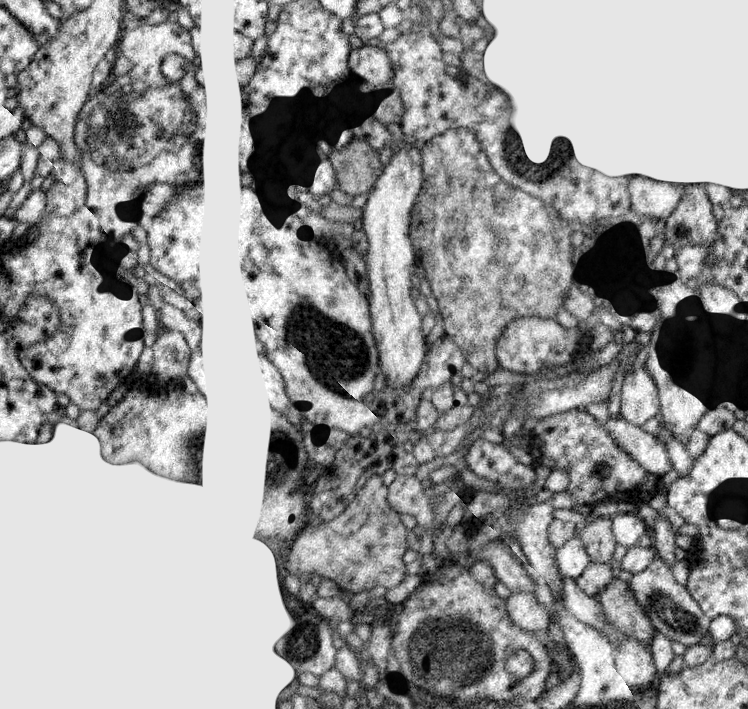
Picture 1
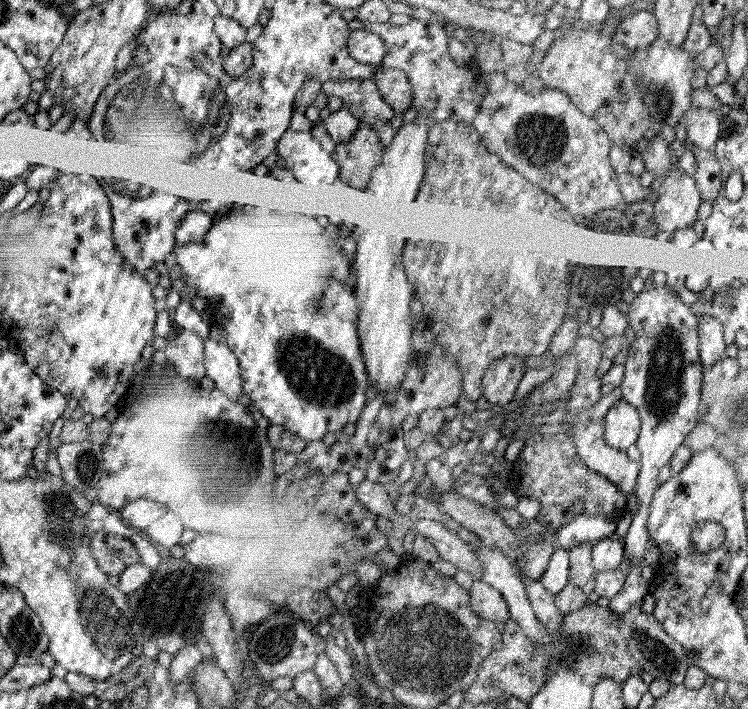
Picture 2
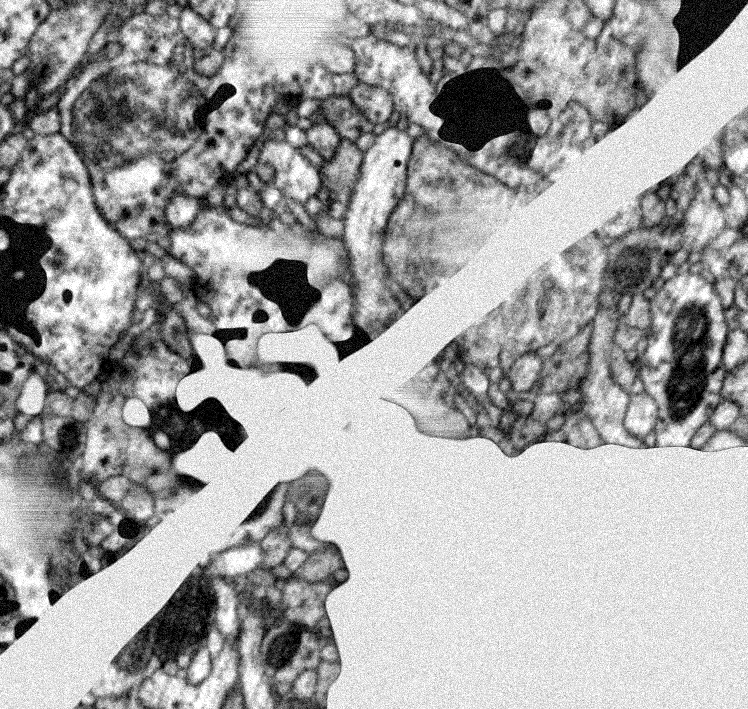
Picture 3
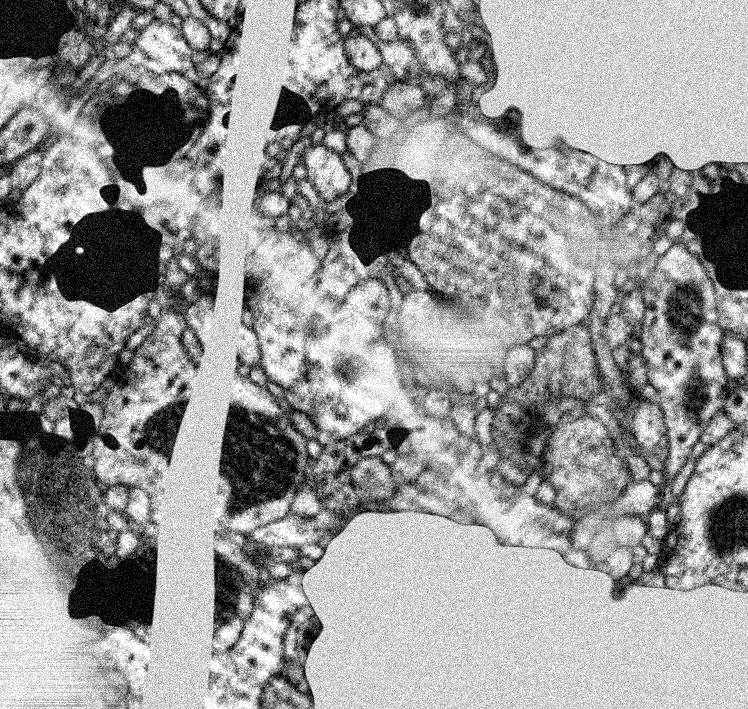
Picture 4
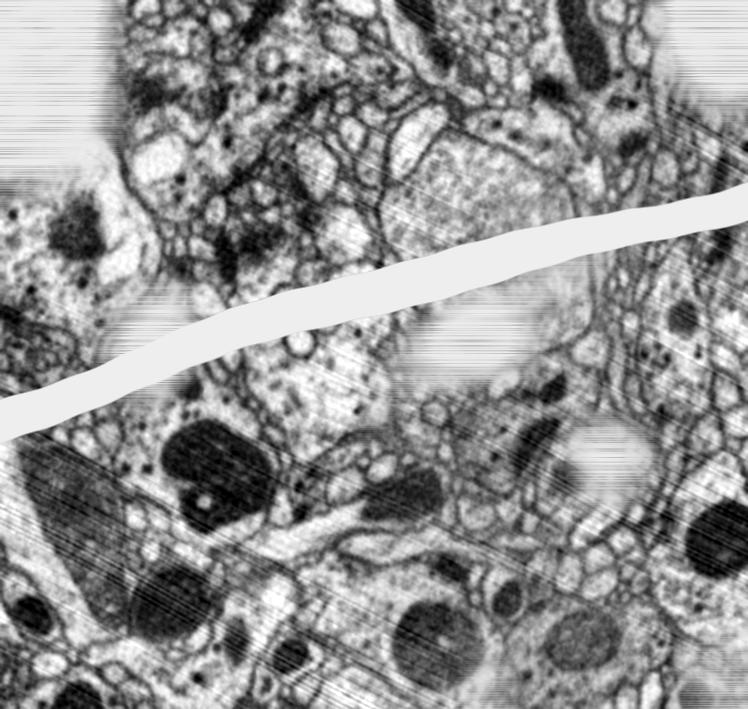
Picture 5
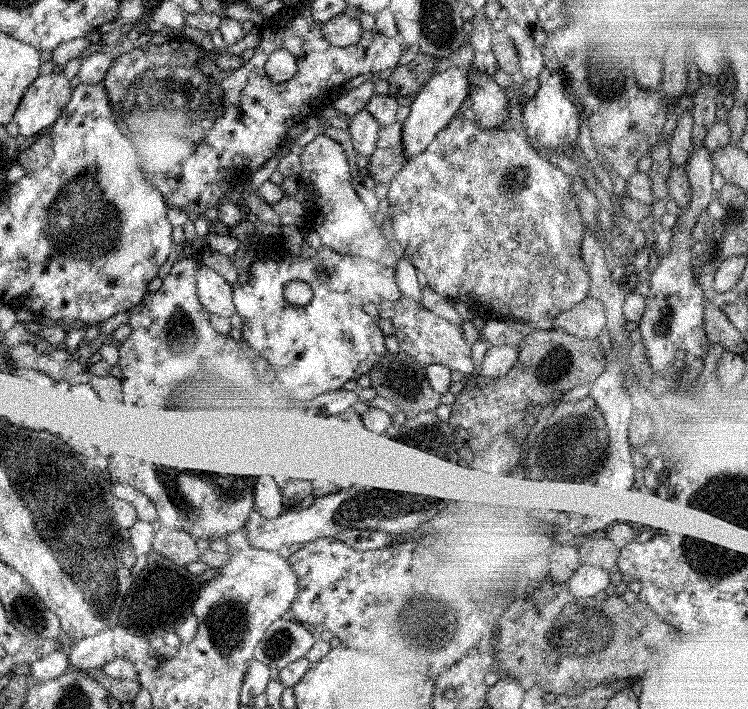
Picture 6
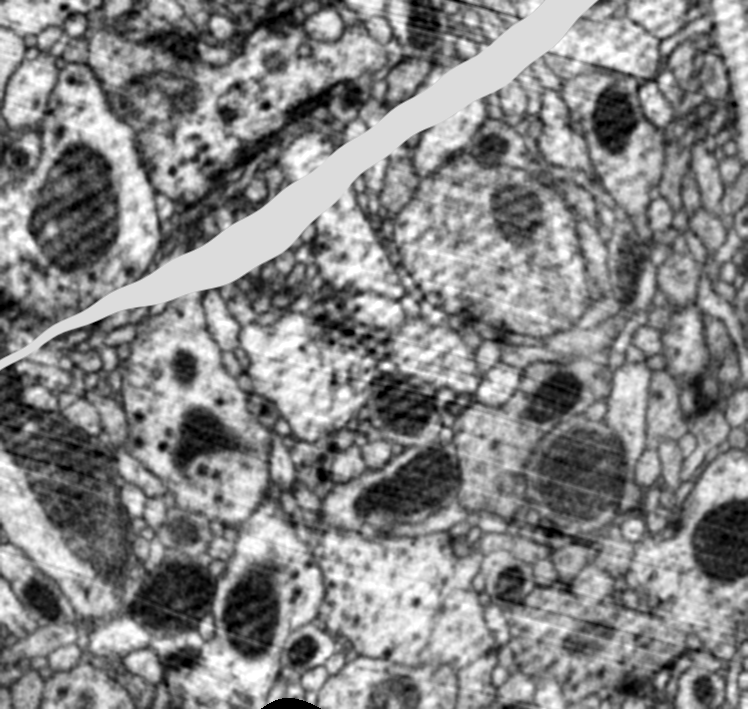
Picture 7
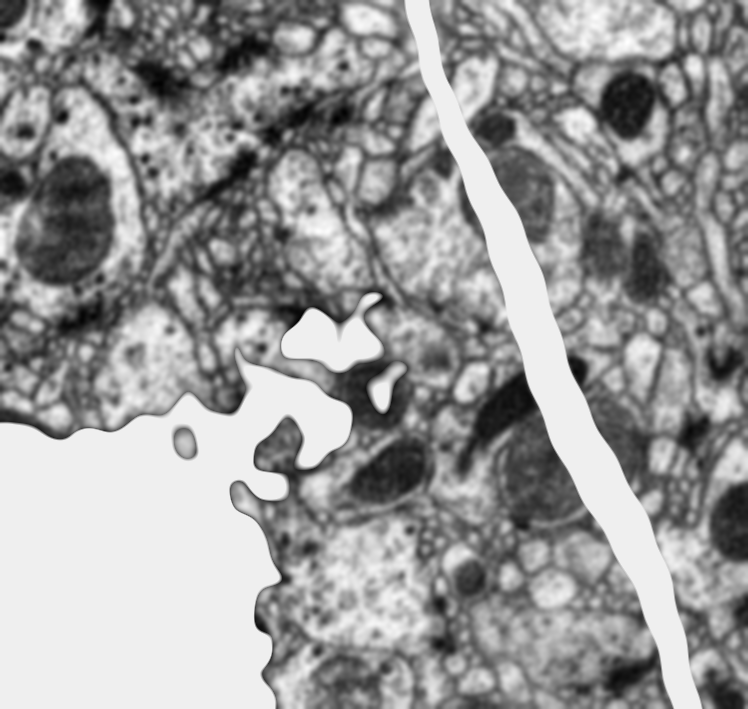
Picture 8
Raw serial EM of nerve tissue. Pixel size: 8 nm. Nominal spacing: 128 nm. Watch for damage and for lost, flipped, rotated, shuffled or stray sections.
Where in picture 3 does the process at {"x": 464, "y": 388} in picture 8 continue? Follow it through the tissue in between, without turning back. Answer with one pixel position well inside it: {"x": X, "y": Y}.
{"x": 524, "y": 374}

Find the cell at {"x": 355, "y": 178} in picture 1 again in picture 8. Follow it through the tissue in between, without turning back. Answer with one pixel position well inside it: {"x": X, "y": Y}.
{"x": 379, "y": 181}

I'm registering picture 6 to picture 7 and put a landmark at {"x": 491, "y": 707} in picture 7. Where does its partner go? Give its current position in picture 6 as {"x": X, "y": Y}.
{"x": 483, "y": 698}

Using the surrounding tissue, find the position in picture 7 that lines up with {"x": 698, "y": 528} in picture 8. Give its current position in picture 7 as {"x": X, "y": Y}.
{"x": 686, "y": 546}

